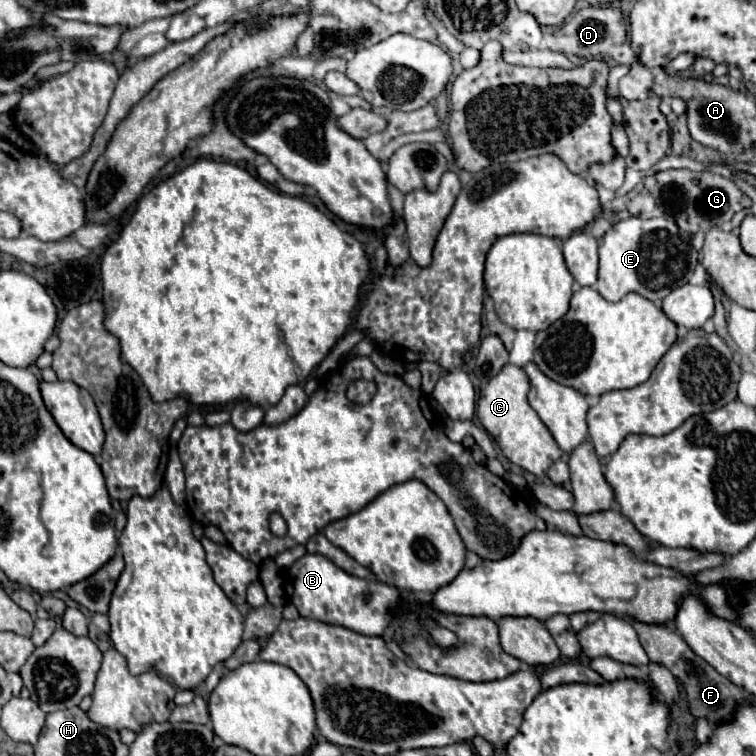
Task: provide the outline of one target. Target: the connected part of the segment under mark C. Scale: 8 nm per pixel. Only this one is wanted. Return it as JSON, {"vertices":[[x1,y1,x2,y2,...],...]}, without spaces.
{"vertices":[[505,364,495,378,481,386,481,394,477,400,477,418,483,424,483,428,495,438,501,452,513,464,521,466,523,470,535,476,543,476,547,472,547,466,563,456,563,450,557,446,555,438,541,422,537,412,529,406,527,392,529,392,527,374,519,366]]}

